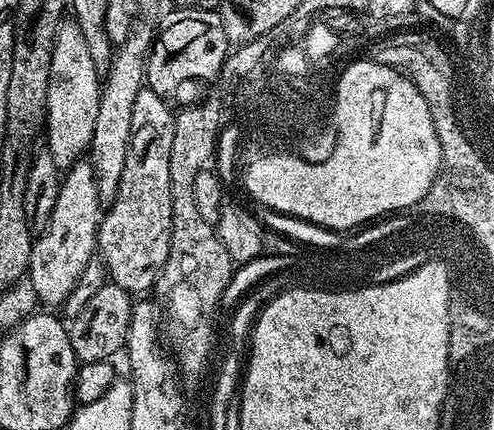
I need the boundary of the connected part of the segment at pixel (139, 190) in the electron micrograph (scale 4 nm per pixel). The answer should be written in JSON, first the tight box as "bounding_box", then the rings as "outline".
{"bounding_box":[96,87,176,295],"outline":[[[147,87],[138,91],[138,99],[134,99],[134,115],[130,115],[130,143],[126,151],[126,163],[122,167],[122,179],[118,183],[116,198],[107,206],[106,212],[100,218],[100,227],[96,231],[96,248],[99,260],[102,262],[111,284],[122,287],[127,293],[133,295],[144,295],[148,288],[157,284],[162,267],[168,258],[170,251],[170,235],[172,234],[172,188],[170,187],[170,147],[174,143],[174,127],[176,118],[174,109],[168,106],[169,102],[165,98],[158,96],[153,89]]]}

